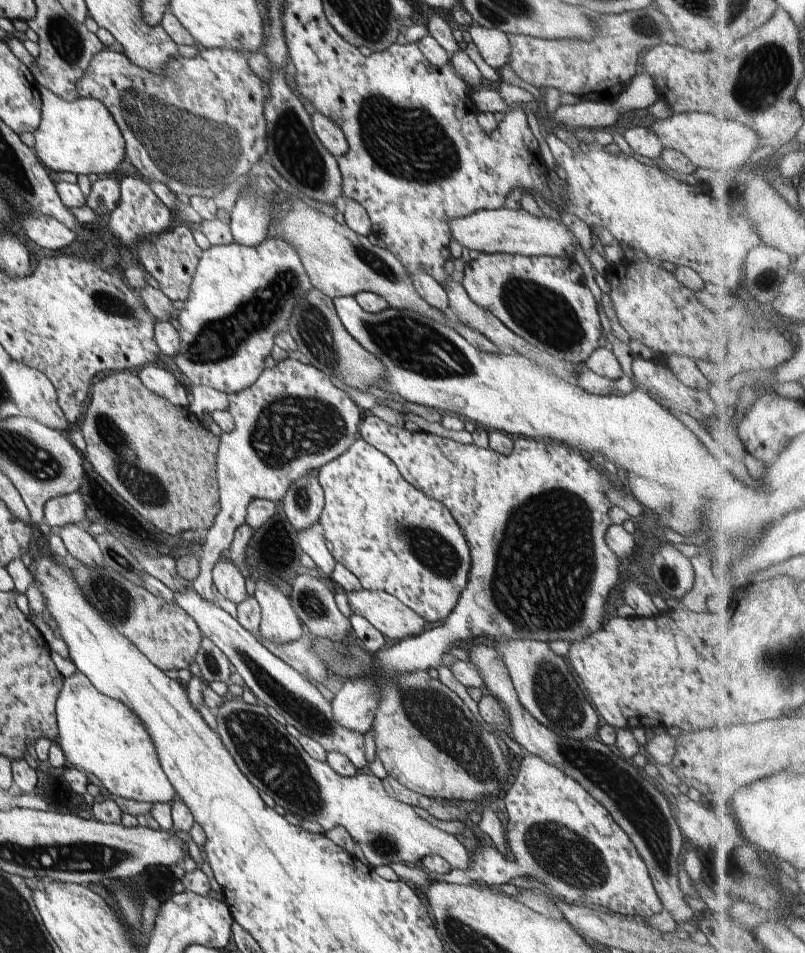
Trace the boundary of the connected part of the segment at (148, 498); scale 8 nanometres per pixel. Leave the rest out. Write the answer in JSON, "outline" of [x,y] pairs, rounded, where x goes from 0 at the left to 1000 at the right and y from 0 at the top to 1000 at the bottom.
{"outline":[[[160,388],[124,393],[109,419],[101,454],[106,462],[106,480],[117,493],[196,556],[224,560],[229,556],[256,559],[272,541],[275,527],[268,502],[272,459],[251,447],[234,428],[216,426],[186,411],[170,390]]]}

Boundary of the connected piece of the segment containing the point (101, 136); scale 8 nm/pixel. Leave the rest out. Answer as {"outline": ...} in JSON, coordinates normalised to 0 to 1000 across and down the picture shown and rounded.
{"outline":[[[50,91],[51,127],[41,140],[48,169],[61,178],[92,183],[134,183],[145,178],[155,166],[155,145],[139,119],[119,104],[99,102],[83,106],[58,92]]]}

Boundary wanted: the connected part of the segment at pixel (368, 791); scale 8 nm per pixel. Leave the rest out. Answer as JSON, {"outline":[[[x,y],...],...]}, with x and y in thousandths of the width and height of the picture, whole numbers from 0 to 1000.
{"outline":[[[282,730],[275,741],[263,745],[271,758],[271,770],[278,783],[293,799],[301,812],[319,827],[330,831],[343,844],[352,846],[357,852],[366,854],[374,860],[395,863],[404,874],[417,868],[427,868],[432,875],[447,886],[452,900],[463,910],[489,907],[509,907],[524,902],[529,897],[544,897],[555,902],[561,911],[579,913],[581,911],[581,894],[579,890],[564,878],[552,871],[538,867],[529,858],[524,858],[517,853],[513,845],[506,845],[493,837],[486,836],[480,831],[472,816],[461,812],[458,809],[445,810],[436,815],[426,815],[410,803],[395,800],[375,785],[371,776],[361,772],[350,761],[343,757],[330,744],[330,740],[309,740],[301,732]]]}

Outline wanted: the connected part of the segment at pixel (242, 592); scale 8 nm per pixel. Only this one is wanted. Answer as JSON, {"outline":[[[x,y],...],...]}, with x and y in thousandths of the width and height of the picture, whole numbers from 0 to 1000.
{"outline":[[[271,589],[265,596],[265,610],[272,619],[271,625],[293,634],[306,631],[306,607],[299,598],[286,590]]]}

